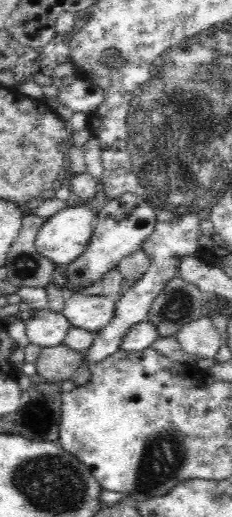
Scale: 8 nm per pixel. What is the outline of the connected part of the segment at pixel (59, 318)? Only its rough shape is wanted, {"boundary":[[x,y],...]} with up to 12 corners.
{"boundary":[[41,309],[24,321],[29,343],[63,345],[69,321],[63,313]]}

